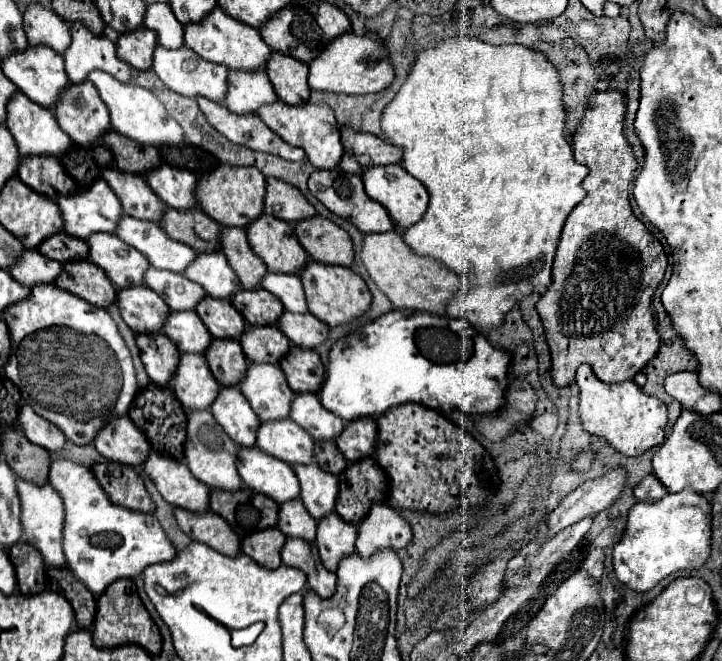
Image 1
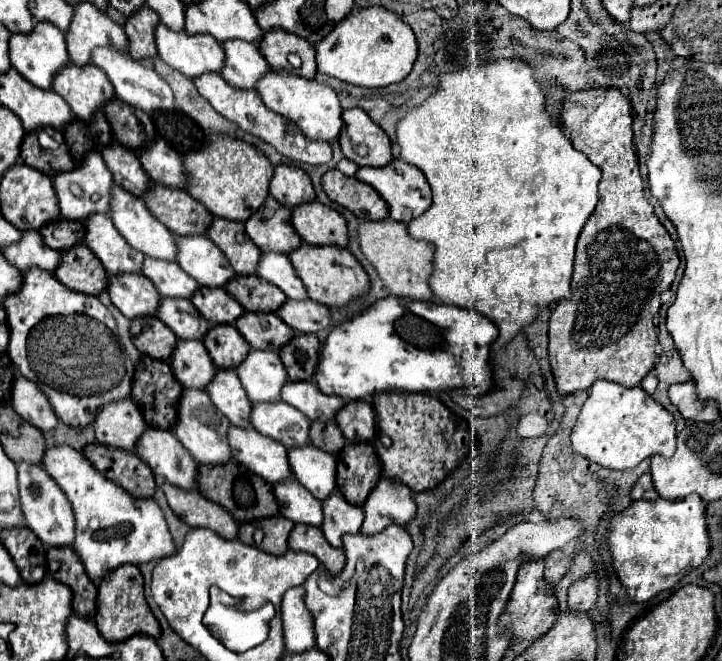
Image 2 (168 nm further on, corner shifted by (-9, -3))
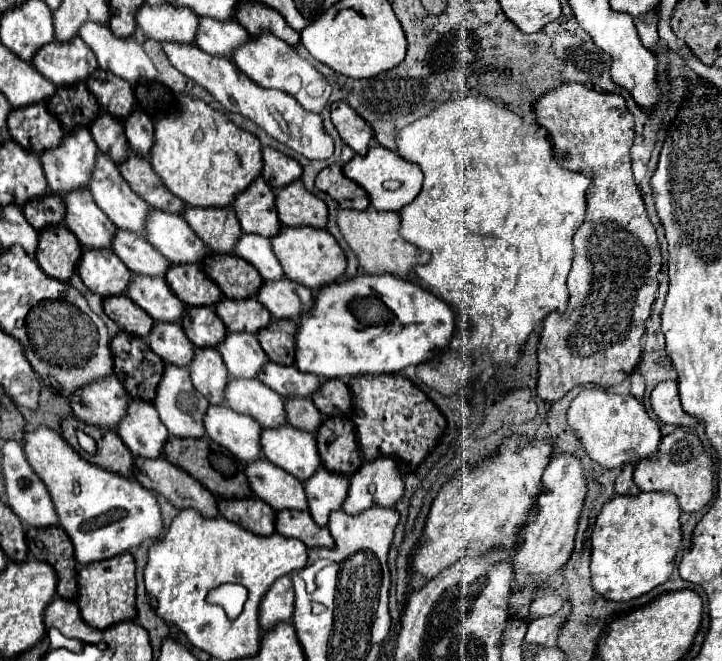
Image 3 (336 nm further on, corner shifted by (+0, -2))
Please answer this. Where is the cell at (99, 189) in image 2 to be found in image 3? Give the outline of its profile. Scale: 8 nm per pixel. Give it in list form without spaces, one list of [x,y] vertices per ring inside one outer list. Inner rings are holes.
[[[72,129],[64,135],[58,147],[42,151],[40,161],[46,173],[46,181],[52,193],[68,193],[72,189],[86,187],[98,147],[88,129]]]

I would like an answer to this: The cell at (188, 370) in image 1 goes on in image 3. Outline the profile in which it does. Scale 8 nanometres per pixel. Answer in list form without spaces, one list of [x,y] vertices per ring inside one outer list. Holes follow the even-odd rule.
[[[154,321],[146,341],[150,343],[150,349],[158,353],[158,357],[162,357],[166,363],[186,367],[194,357],[194,345],[190,345],[180,323]]]

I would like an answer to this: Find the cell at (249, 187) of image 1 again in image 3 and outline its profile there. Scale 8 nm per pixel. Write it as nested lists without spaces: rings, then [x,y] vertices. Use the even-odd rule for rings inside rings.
[[[178,95],[178,109],[168,115],[158,115],[154,121],[154,145],[150,149],[150,163],[164,185],[184,203],[196,207],[222,207],[230,205],[234,197],[260,175],[262,145],[256,135],[236,127],[222,111],[212,109],[202,99],[192,95]]]

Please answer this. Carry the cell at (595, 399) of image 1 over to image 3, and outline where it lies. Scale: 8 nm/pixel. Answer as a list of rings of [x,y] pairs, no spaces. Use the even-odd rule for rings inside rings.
[[[586,389],[570,405],[570,427],[580,435],[586,453],[602,467],[622,467],[632,461],[656,461],[662,441],[660,425],[650,419],[644,405],[632,395],[618,395],[606,389]]]

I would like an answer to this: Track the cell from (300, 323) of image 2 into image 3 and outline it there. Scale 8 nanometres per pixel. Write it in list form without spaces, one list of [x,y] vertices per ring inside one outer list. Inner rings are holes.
[[[278,279],[278,281],[264,281],[256,293],[256,299],[272,313],[272,317],[290,317],[300,319],[306,313],[314,299],[312,291],[292,279]]]

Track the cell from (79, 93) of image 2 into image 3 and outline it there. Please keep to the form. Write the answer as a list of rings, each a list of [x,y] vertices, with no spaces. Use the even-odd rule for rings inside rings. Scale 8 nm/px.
[[[74,37],[74,41],[66,43],[54,41],[50,45],[44,45],[38,49],[32,63],[54,85],[72,85],[86,81],[90,73],[98,69],[92,49],[88,49],[80,37]]]

